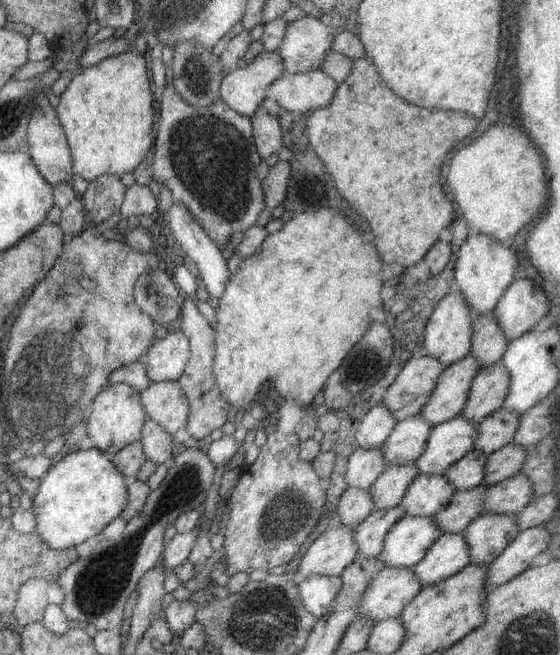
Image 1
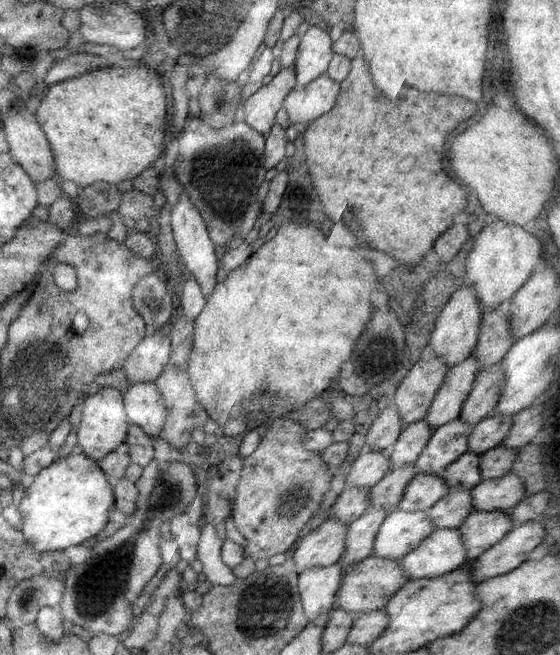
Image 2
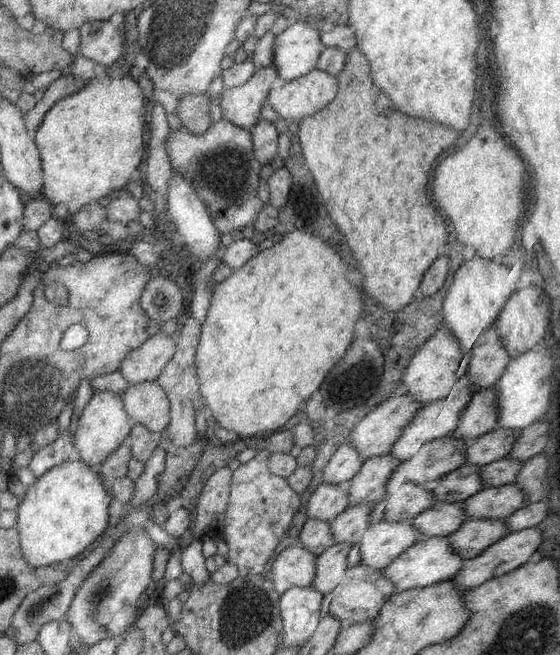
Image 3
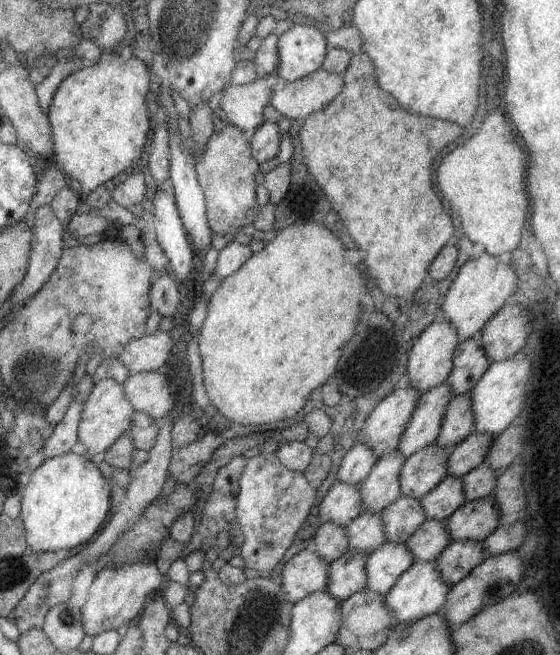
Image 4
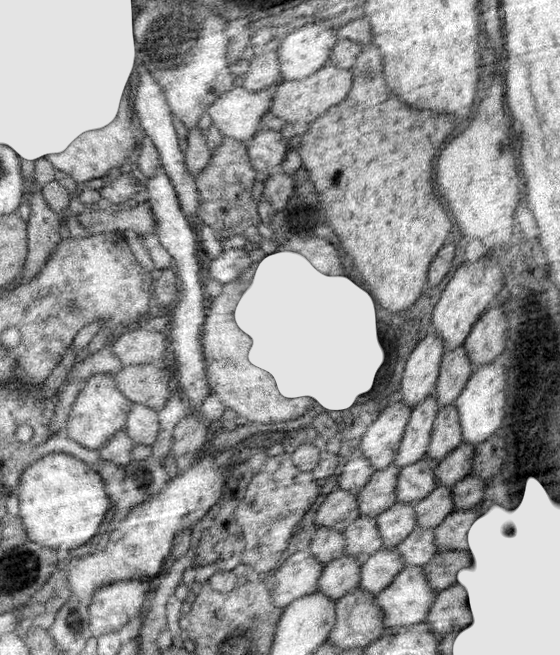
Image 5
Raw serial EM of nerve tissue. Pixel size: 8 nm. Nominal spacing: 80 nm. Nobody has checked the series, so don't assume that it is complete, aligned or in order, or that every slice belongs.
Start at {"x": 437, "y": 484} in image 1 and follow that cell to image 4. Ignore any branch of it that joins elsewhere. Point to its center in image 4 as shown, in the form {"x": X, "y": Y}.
{"x": 404, "y": 516}

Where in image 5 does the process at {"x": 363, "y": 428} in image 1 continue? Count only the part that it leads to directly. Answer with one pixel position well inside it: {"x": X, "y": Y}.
{"x": 355, "y": 474}

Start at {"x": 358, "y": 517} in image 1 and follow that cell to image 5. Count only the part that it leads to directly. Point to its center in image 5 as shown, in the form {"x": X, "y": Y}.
{"x": 327, "y": 545}

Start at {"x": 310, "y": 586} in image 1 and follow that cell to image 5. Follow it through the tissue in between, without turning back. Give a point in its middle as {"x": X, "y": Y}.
{"x": 306, "y": 622}

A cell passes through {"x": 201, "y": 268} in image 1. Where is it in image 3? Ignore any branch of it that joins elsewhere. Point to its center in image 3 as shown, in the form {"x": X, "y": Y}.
{"x": 191, "y": 214}

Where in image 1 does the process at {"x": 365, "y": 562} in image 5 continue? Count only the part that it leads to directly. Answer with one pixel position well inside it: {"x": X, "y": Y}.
{"x": 409, "y": 541}

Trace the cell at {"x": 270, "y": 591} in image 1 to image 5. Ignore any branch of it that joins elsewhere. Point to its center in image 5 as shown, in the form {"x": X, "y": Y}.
{"x": 232, "y": 633}

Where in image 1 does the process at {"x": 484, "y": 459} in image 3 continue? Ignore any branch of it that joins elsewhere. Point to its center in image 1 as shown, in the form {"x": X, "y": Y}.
{"x": 501, "y": 427}

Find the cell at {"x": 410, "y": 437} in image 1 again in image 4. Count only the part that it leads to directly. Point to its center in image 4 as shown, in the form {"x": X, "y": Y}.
{"x": 381, "y": 487}

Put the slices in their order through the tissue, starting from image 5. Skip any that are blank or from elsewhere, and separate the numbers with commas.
5, 4, 3, 2, 1

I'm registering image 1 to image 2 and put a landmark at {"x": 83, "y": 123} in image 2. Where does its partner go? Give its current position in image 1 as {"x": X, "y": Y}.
{"x": 94, "y": 115}

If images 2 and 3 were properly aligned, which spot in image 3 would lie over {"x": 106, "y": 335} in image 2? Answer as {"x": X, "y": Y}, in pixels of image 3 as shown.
{"x": 105, "y": 341}

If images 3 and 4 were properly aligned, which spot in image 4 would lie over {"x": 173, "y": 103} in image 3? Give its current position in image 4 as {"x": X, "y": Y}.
{"x": 181, "y": 93}

